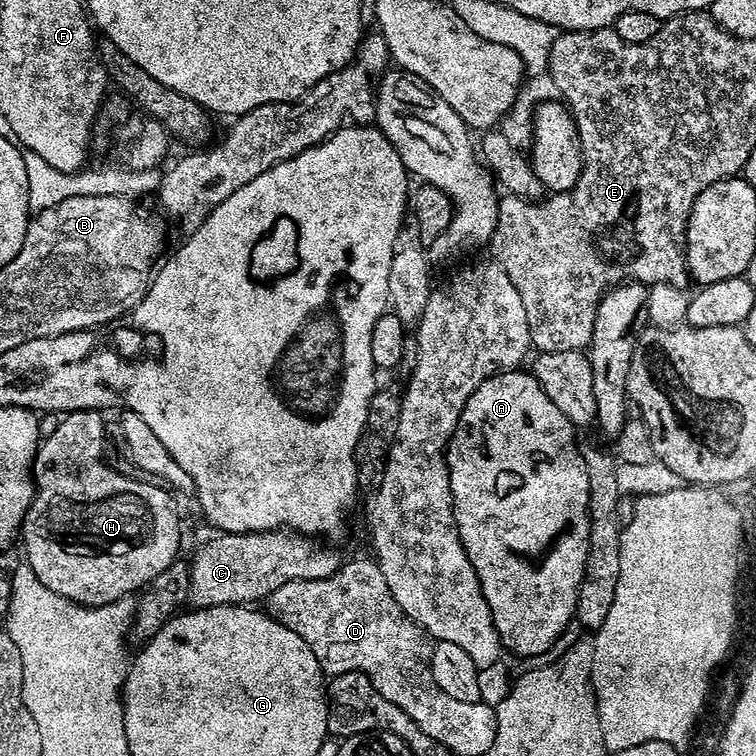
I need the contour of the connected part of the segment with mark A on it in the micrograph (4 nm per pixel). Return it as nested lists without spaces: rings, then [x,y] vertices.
[[[513,370],[500,372],[496,376],[486,378],[474,394],[466,402],[462,414],[458,418],[458,426],[448,439],[448,473],[450,474],[450,490],[452,491],[452,509],[458,526],[458,534],[466,554],[476,571],[482,594],[492,611],[492,621],[496,632],[500,635],[500,643],[505,649],[517,652],[517,657],[523,658],[542,654],[552,648],[552,644],[568,628],[576,614],[576,596],[583,578],[583,568],[586,566],[587,548],[590,542],[591,520],[588,517],[588,480],[587,466],[580,453],[581,445],[576,442],[577,429],[546,398],[546,390],[528,370]]]

